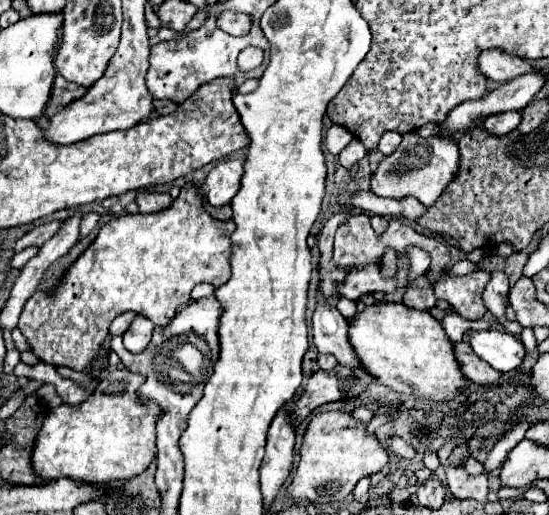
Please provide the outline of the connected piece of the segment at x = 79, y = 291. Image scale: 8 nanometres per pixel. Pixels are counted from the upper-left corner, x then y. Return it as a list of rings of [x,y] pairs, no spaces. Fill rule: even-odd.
[[[186,183],[172,203],[172,207],[160,213],[126,213],[106,223],[100,229],[94,245],[78,257],[78,261],[70,267],[70,271],[64,275],[62,283],[52,295],[34,293],[32,299],[28,299],[28,305],[22,311],[17,327],[28,339],[32,353],[36,353],[40,361],[56,367],[66,365],[74,371],[84,371],[84,367],[98,353],[100,345],[110,339],[108,327],[114,317],[122,315],[124,311],[134,311],[144,313],[148,319],[154,321],[156,327],[166,327],[174,319],[178,309],[190,303],[190,291],[198,283],[220,287],[230,279],[230,235],[236,227],[232,219],[218,221],[210,217],[204,209],[204,191],[192,183]]]

